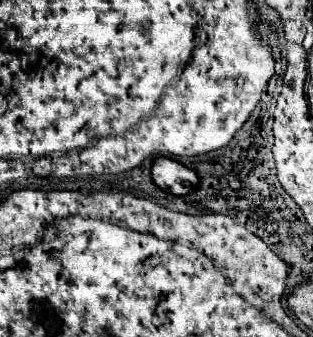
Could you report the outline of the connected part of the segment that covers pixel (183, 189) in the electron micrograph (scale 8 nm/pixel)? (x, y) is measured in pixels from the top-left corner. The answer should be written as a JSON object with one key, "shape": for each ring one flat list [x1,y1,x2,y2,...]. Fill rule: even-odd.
{"shape":[[155,158,151,166,151,178,161,190,175,196,185,196,199,186,197,174,171,158]]}

